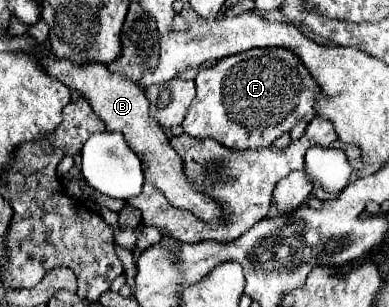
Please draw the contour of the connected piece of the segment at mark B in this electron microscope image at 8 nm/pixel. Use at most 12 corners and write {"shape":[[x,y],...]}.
{"shape":[[43,62],[137,152],[171,206],[205,222],[221,208],[187,182],[135,82],[105,64]]}

